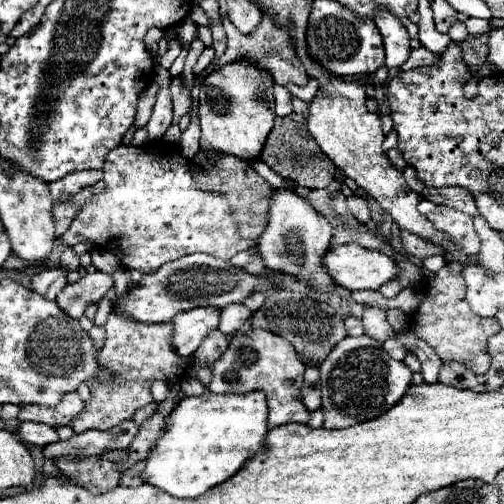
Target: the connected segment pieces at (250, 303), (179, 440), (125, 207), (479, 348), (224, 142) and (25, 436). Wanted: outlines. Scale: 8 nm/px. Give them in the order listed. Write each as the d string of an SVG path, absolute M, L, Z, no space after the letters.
M257 290L257 292L251 292L247 298L245 298L245 306L251 310L251 312L255 312L263 302L265 302L265 298L267 298L267 292L261 292L261 290Z
M255 390L249 394L213 394L205 392L203 396L185 396L171 414L163 438L155 442L155 450L145 460L143 482L161 488L163 492L175 498L197 498L209 488L231 478L255 452L261 450L267 436L267 398L263 392Z
M159 142L159 144L145 144L141 148L119 144L105 158L103 182L105 190L91 196L91 200L85 204L85 210L79 212L71 228L63 234L63 238L59 238L65 246L75 246L77 242L93 242L101 250L113 252L121 260L123 268L151 274L165 262L177 260L191 252L205 252L215 258L229 260L237 252L257 244L255 240L245 240L237 234L233 216L229 214L227 198L215 192L201 192L193 184L189 162L181 156L175 144Z
M445 266L441 272L437 272L435 282L427 284L427 288L423 288L423 292L427 298L421 302L419 310L413 314L415 322L411 322L411 330L421 340L425 340L439 354L439 358L443 362L459 360L475 374L487 372L491 366L491 358L487 356L485 344L487 344L487 338L491 334L497 334L501 330L501 326L499 326L499 322L495 322L495 318L477 316L469 308L467 298L465 298L463 276L449 274L449 270Z
M233 62L207 76L199 92L199 150L215 150L215 154L231 154L247 162L257 160L273 128L273 86L271 76L249 62Z
M19 422L17 434L23 442L37 444L37 446L47 446L47 444L59 440L55 428L51 428L47 424L39 424L39 422Z

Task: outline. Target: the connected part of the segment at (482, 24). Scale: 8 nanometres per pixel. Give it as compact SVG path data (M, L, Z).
M469 18L467 22L467 30L471 36L479 36L479 34L487 34L491 30L489 22L487 20L481 20L481 18Z

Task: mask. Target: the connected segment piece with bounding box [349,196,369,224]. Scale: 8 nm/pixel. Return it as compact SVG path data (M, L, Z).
M355 196L355 210L349 210L361 224L367 224L369 222L369 210L367 210L367 204L363 198Z

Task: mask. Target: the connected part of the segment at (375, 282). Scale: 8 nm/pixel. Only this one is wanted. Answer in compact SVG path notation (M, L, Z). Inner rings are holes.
M345 244L345 246L331 248L325 254L325 268L329 270L335 284L347 290L379 290L379 286L395 280L401 274L397 260L393 260L387 254L381 254L379 250L367 250L359 244Z

